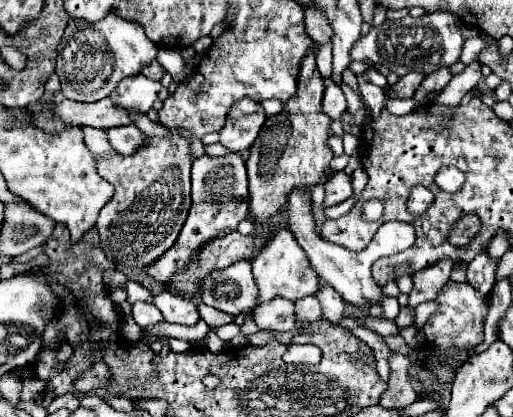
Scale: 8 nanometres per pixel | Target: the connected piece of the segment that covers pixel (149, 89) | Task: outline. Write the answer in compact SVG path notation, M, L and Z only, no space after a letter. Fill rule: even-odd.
M144 75L128 77L116 87L116 91L112 91L114 103L144 113L154 105L154 101L164 101L166 97L168 89L162 87L160 81L152 81Z

